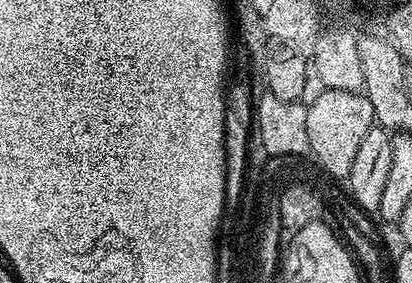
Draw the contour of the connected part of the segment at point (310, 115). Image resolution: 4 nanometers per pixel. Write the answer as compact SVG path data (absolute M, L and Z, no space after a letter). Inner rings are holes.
M327 88L325 92L307 107L308 142L310 155L327 170L330 178L349 177L352 161L360 147L364 134L375 127L372 102L361 91Z

